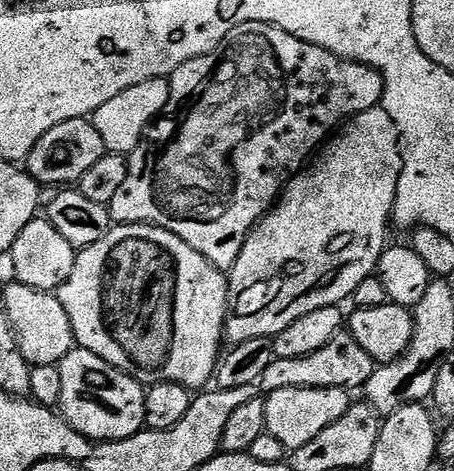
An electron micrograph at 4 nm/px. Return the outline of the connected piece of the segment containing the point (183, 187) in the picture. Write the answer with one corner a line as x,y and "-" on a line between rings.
255,20
238,24
208,54
192,58
181,64
174,75
169,77
169,82
170,97
164,116
165,119
178,120
178,129
163,142
162,152
156,153
155,156
150,156
146,146
140,146
135,152
129,153
128,178
124,178
119,192
116,193
116,198
112,198
112,202
108,206
110,219
115,225
154,224
158,228
168,230
179,236
184,242
188,242
188,246
192,246
192,250
200,253
209,264
215,264
217,268
223,270
230,269
236,262
236,258
240,258
240,250
250,236
250,231
254,229
255,224
274,207
278,197
282,195
283,188
290,183
293,176
302,171
307,161
323,147
327,137
339,125
349,120
351,116
358,116
364,110
379,107
384,94
382,74
377,68
371,68
368,64
359,64
356,60
344,60
335,52
330,52
327,48
321,48
315,44
310,44
308,41
301,40
293,36
292,33
278,28
275,24
265,24

